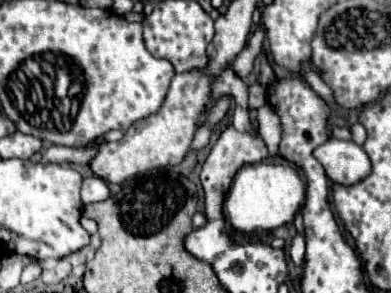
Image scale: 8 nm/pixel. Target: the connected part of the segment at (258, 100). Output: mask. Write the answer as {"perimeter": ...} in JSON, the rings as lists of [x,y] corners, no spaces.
{"perimeter":[[[260,83],[250,85],[250,101],[248,101],[248,107],[250,109],[260,109],[266,103],[268,103],[266,101],[266,89]]]}

